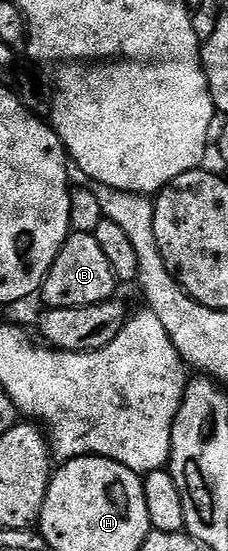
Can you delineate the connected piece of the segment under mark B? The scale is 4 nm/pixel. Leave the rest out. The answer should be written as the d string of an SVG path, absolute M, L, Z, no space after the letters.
M71 232L60 248L56 260L52 260L52 268L46 273L42 282L40 298L43 298L49 309L84 308L92 304L111 301L115 297L116 279L104 256L100 244L96 244L94 234L76 234Z

